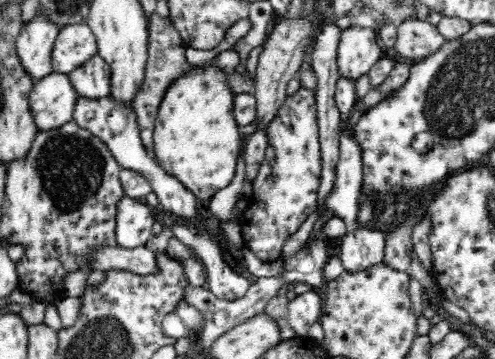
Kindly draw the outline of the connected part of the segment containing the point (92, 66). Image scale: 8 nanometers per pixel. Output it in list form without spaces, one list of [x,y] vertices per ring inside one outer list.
[[[94,55],[86,64],[73,70],[69,75],[70,83],[81,99],[98,100],[108,97],[110,92],[110,67]]]

